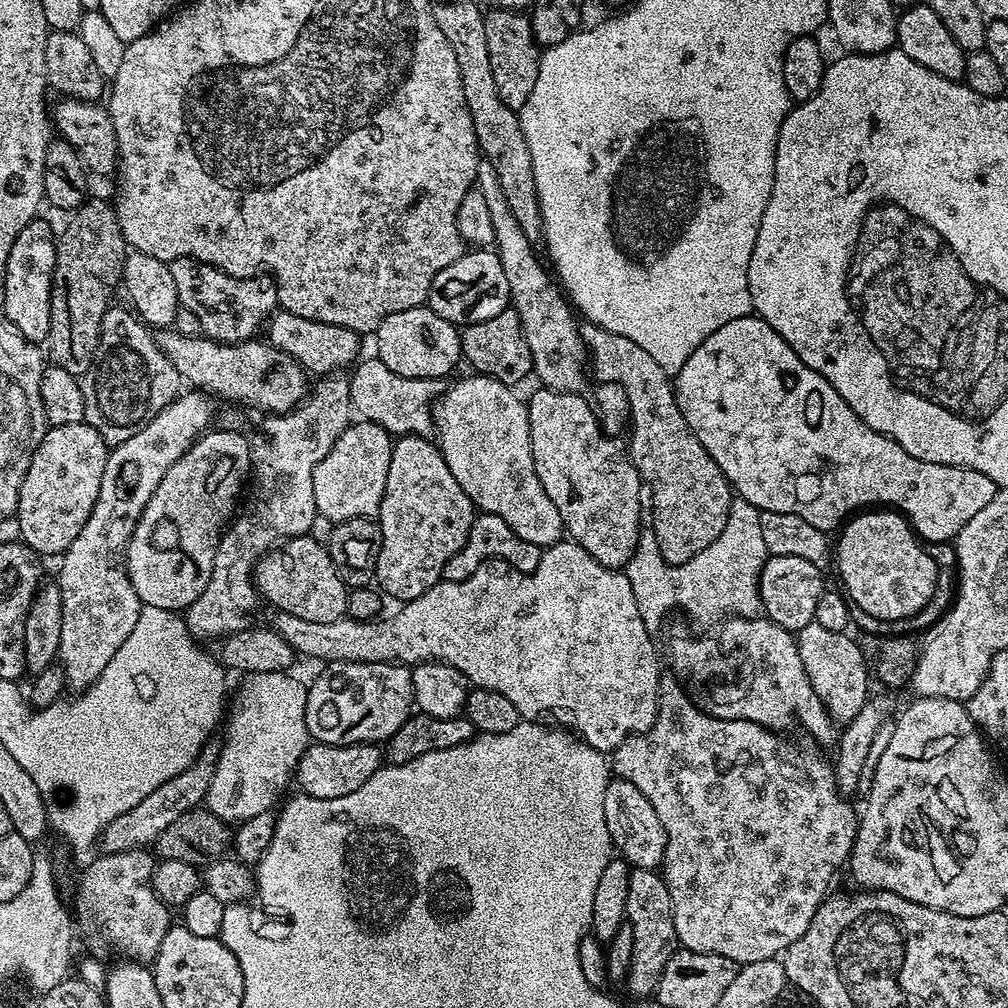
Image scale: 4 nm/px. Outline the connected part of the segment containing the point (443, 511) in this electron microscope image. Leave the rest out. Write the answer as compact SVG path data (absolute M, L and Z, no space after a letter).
M401 436L392 445L390 474L386 474L386 490L382 494L378 517L382 542L378 550L374 580L379 591L385 597L393 596L396 602L418 598L440 583L446 562L450 562L450 558L454 558L458 550L462 550L474 519L472 499L468 497L466 490L462 490L462 486L458 486L454 474L450 474L450 466L446 466L439 447L430 441L423 436Z

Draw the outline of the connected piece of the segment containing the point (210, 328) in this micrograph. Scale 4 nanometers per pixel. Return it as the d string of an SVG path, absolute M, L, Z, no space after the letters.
M183 256L171 261L174 274L174 286L178 286L178 298L181 305L191 311L201 323L201 333L209 340L218 340L221 344L238 344L241 340L251 340L261 331L262 325L273 312L277 311L276 282L271 278L241 278L228 276L222 270L218 270L209 264L203 264L197 260L191 260L189 256Z

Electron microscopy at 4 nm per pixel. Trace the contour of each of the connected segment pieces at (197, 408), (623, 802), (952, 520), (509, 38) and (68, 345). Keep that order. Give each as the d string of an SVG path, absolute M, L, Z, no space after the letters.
M199 390L185 391L169 402L146 427L138 430L134 438L126 438L126 442L115 445L108 453L106 470L102 470L102 486L98 486L98 502L94 502L94 510L90 510L90 518L86 518L86 526L82 526L82 534L78 534L74 542L70 542L59 561L62 642L58 663L64 669L64 683L69 689L89 688L98 678L98 674L106 670L106 662L114 658L118 646L126 642L130 630L134 630L134 625L138 623L142 605L130 582L128 543L134 534L134 526L138 526L138 518L142 518L146 502L150 502L154 490L158 490L158 482L162 482L166 470L174 462L178 462L178 458L182 458L182 454L186 454L201 433L209 427L208 419L212 416L211 403L213 404L213 401Z
M619 778L609 779L606 786L606 798L602 798L602 810L606 813L606 830L610 830L613 849L632 868L659 869L666 854L666 826L650 806L648 799L642 795L642 790L634 786L634 782Z
M755 314L734 318L734 322L726 322L722 330L714 330L714 334L710 334L710 338L706 338L706 342L702 342L702 346L698 346L698 350L694 350L690 358L686 358L686 366L682 366L682 370L676 373L674 391L678 410L682 410L682 418L686 418L694 438L698 438L698 442L702 442L710 458L714 458L714 462L720 467L739 499L750 502L761 512L778 511L781 514L797 515L825 534L831 533L831 528L839 529L857 510L864 510L869 506L891 506L903 513L921 541L951 541L962 530L962 526L966 526L966 522L970 522L970 518L974 518L974 514L978 514L978 510L982 510L982 506L986 506L986 502L990 502L990 498L994 498L998 491L996 483L986 478L986 474L978 474L978 470L922 462L906 454L906 450L902 450L902 446L898 446L898 442L894 442L891 436L883 436L878 430L870 430L870 426L866 426L866 422L862 422L862 418L858 418L858 414L850 410L850 406L838 394L838 390L834 390L834 386L830 386L830 382L826 382L822 374L810 370L810 366L806 366L802 358L794 354L792 347Z
M493 8L485 15L486 46L490 53L490 70L494 70L494 82L498 86L498 98L506 102L506 106L519 110L526 106L526 98L534 91L534 81L538 79L541 47L532 34L531 19L523 11L510 8Z
M89 199L71 213L72 221L56 240L56 269L50 290L50 330L46 356L55 367L81 377L96 359L102 314L110 307L108 288L96 276L121 275L126 255L124 236L118 226L116 209L104 200Z

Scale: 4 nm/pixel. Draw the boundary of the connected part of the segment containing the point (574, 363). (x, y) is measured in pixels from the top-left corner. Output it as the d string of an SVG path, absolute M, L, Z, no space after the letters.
M481 159L477 166L474 187L482 190L486 206L490 209L490 218L494 221L494 251L502 262L502 270L506 270L506 282L510 282L510 300L520 316L526 346L530 346L535 379L540 379L543 387L552 388L555 392L587 393L590 376L586 371L586 349L584 339L580 337L581 325L576 324L577 313L565 293L554 283L550 272L548 277L543 262L532 249L533 241L524 233L522 226L518 226L518 218L514 218L510 202L506 194L502 194L502 182L498 182L498 174L494 174L494 166L489 160Z

